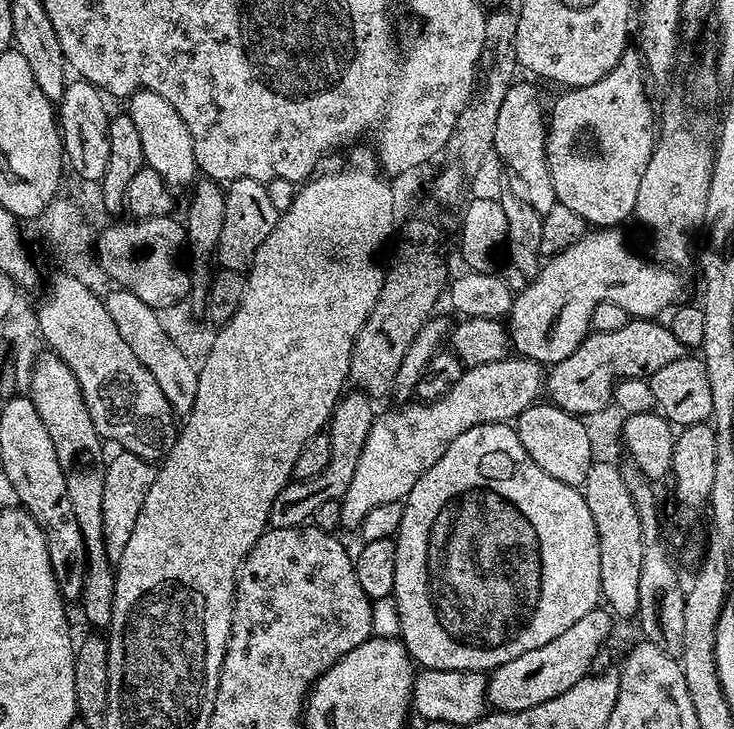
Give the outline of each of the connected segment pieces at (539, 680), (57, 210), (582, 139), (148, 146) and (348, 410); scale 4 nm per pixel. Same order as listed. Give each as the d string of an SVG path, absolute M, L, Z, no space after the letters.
M597 606L590 610L590 614L582 614L574 626L562 630L558 638L546 642L546 646L538 646L538 650L526 650L526 654L510 658L510 662L493 668L488 676L489 705L498 712L517 712L530 710L530 706L542 706L542 702L550 702L550 698L566 694L570 686L592 672L594 658L605 647L604 643L612 632L612 623L614 617L611 611Z
M83 180L79 186L78 210L72 201L57 196L47 204L42 214L35 217L34 225L36 224L37 232L52 244L58 255L62 256L61 271L78 278L82 286L86 286L100 299L106 300L111 294L116 294L121 287L102 269L95 257L94 247L95 237L108 227L112 216L105 208L99 183Z
M626 50L618 63L598 82L587 84L581 88L561 91L564 93L553 102L552 108L550 104L550 119L547 121L548 141L546 142L546 154L548 155L548 165L550 166L550 182L554 182L554 194L559 204L578 214L580 218L585 220L588 226L615 228L623 225L623 220L627 216L631 217L636 211L638 182L642 178L642 174L646 174L646 162L656 148L656 138L658 135L658 116L655 111L652 113L652 104L648 101L647 87L649 88L649 85L646 83L646 69L641 57L635 51Z
M140 88L132 96L127 97L126 114L134 122L142 141L142 154L147 167L158 170L160 177L169 188L179 190L183 184L191 185L197 179L198 169L194 158L194 142L190 138L190 130L186 130L186 122L182 122L178 110L162 98L162 94L154 90Z
M348 390L341 395L326 429L328 435L332 437L330 466L314 478L293 479L285 486L282 494L278 494L278 498L274 498L274 506L270 506L268 523L271 527L298 528L307 525L313 519L319 506L331 500L344 499L346 490L350 490L350 481L354 479L358 458L362 458L362 448L366 446L366 436L370 434L370 426L374 419L371 403L373 404L373 401L359 390Z

